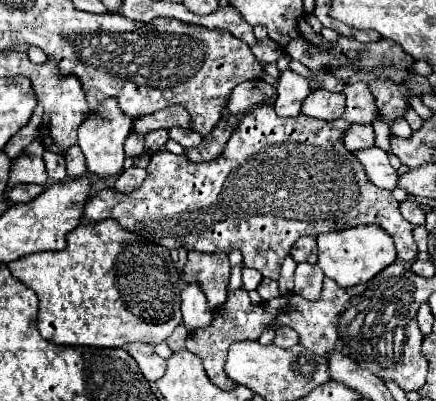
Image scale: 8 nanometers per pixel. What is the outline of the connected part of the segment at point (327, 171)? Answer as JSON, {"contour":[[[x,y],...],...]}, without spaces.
{"contour":[[[357,81],[353,85],[345,85],[343,89],[345,93],[345,103],[347,103],[347,111],[335,119],[335,121],[319,121],[319,119],[313,119],[313,117],[307,117],[307,115],[297,115],[297,117],[279,117],[271,105],[261,105],[261,107],[255,107],[253,111],[247,111],[245,117],[239,121],[237,129],[233,131],[233,135],[229,137],[225,149],[221,151],[221,155],[217,159],[213,159],[211,163],[193,163],[189,159],[185,159],[185,155],[173,155],[169,151],[157,151],[157,155],[151,157],[149,165],[147,165],[147,177],[145,181],[131,193],[119,193],[115,189],[103,189],[99,191],[97,195],[89,197],[85,207],[83,207],[83,221],[87,223],[97,223],[97,221],[103,221],[103,219],[115,219],[121,227],[125,227],[127,231],[133,231],[133,233],[139,233],[143,235],[145,239],[161,245],[161,247],[167,247],[167,249],[187,249],[187,251],[203,251],[203,253],[209,253],[209,251],[233,251],[233,249],[239,249],[243,253],[243,261],[245,261],[245,267],[253,267],[257,271],[263,273],[263,277],[269,277],[269,279],[279,279],[279,269],[281,269],[281,263],[283,259],[289,255],[289,249],[291,245],[303,237],[303,235],[321,235],[321,233],[331,233],[331,231],[341,231],[341,229],[349,229],[349,227],[357,227],[357,225],[379,225],[383,227],[395,241],[395,247],[397,247],[397,257],[405,263],[411,263],[415,257],[417,257],[417,243],[413,239],[413,225],[407,223],[403,219],[403,215],[399,213],[399,203],[393,199],[393,195],[387,191],[387,189],[379,189],[379,187],[373,187],[373,183],[369,183],[369,177],[365,175],[365,169],[361,165],[361,161],[351,153],[347,151],[347,147],[343,145],[343,135],[345,135],[345,129],[349,129],[351,125],[371,125],[375,119],[377,119],[377,107],[375,107],[375,99],[369,91],[369,87],[365,87],[365,83]]]}

